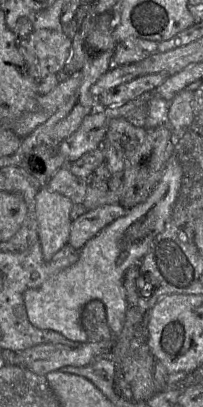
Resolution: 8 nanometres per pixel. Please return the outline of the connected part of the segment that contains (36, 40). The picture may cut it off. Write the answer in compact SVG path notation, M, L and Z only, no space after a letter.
M33 30L27 37L18 40L18 49L24 57L29 75L41 80L65 66L72 53L72 39L63 31Z

